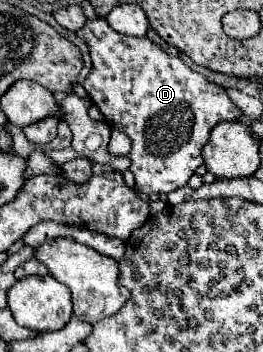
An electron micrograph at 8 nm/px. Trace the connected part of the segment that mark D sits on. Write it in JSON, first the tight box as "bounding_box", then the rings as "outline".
{"bounding_box":[76,18,242,194],"outline":[[[104,18],[88,20],[82,30],[76,32],[82,40],[86,40],[92,56],[92,70],[84,80],[84,88],[104,118],[112,128],[124,132],[132,140],[132,148],[128,152],[130,172],[136,178],[138,190],[146,194],[168,194],[188,182],[198,166],[202,166],[200,150],[210,138],[212,128],[224,120],[238,120],[242,110],[228,98],[226,90],[218,84],[208,82],[202,74],[190,70],[178,56],[166,54],[146,36],[124,36],[106,26]]]}

